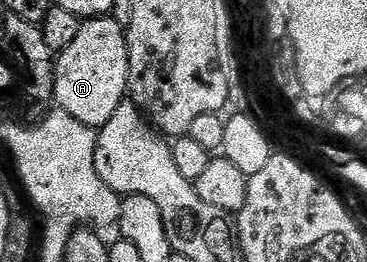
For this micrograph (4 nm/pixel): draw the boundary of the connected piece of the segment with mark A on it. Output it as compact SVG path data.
M111 17L83 20L78 33L74 36L74 42L66 45L66 49L55 56L54 62L55 106L61 111L70 113L70 117L74 117L74 121L82 125L93 129L104 127L106 121L114 117L118 105L125 102L128 94L128 36L125 27L118 25L118 21L114 21Z

